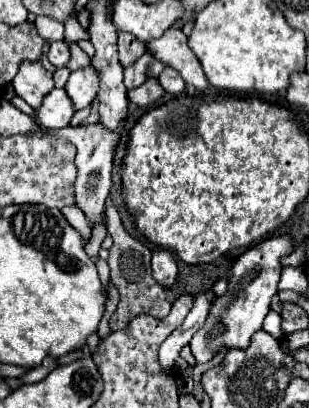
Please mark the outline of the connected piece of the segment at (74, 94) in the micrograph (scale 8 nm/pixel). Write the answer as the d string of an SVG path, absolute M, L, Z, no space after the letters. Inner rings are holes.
M92 65L70 73L68 83L66 83L66 93L76 111L80 111L92 103L92 99L98 93L98 75L92 69Z

